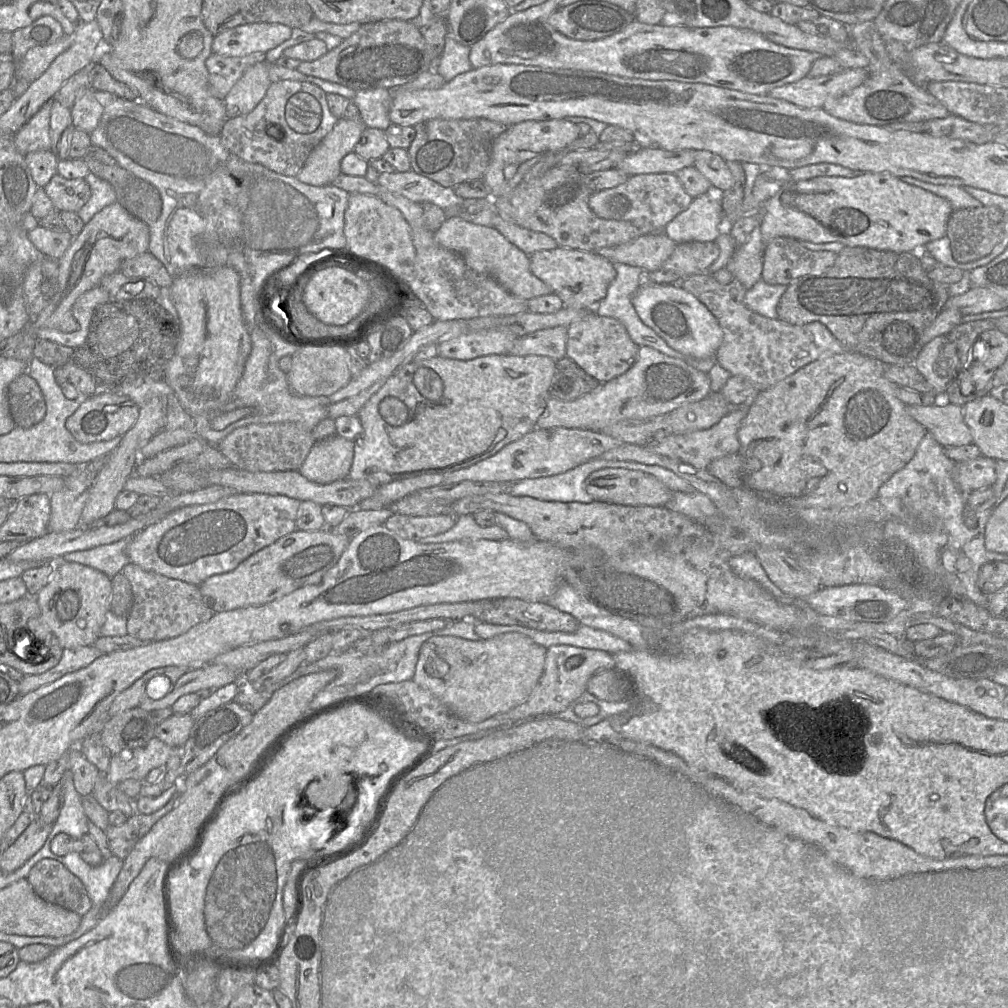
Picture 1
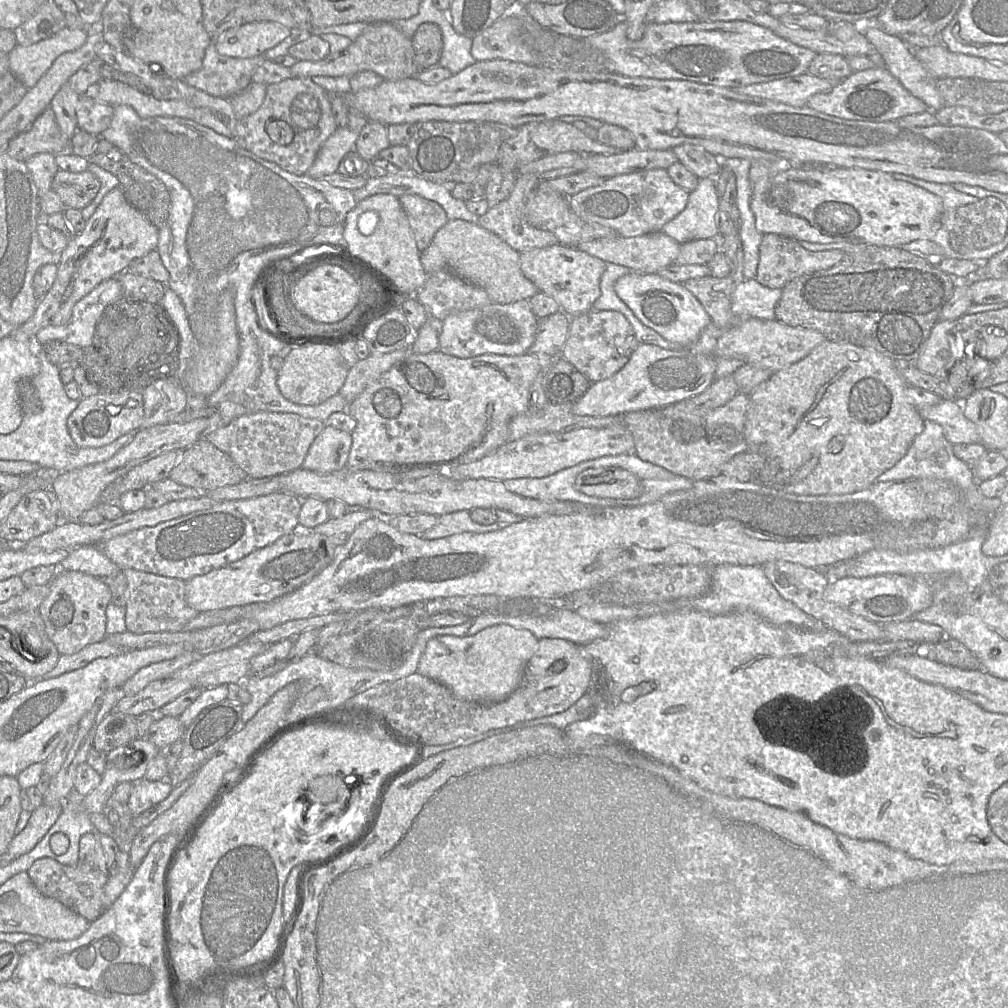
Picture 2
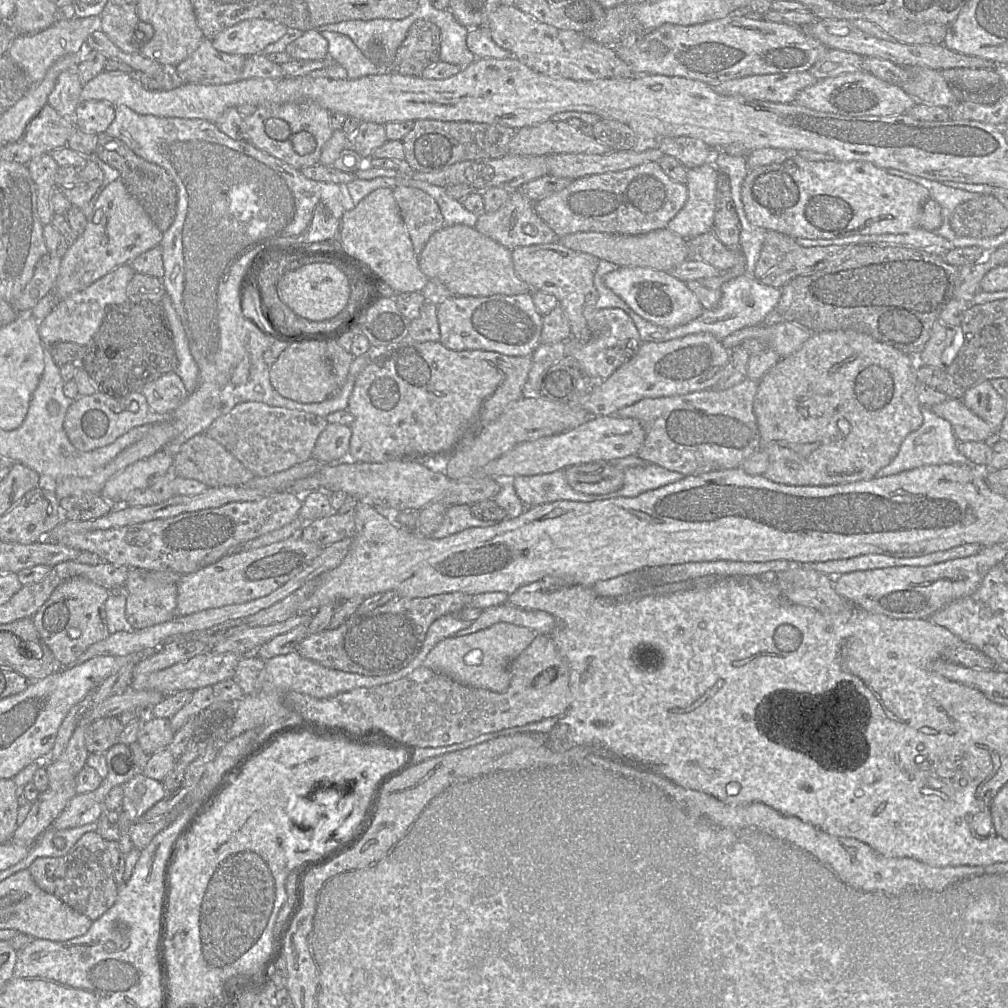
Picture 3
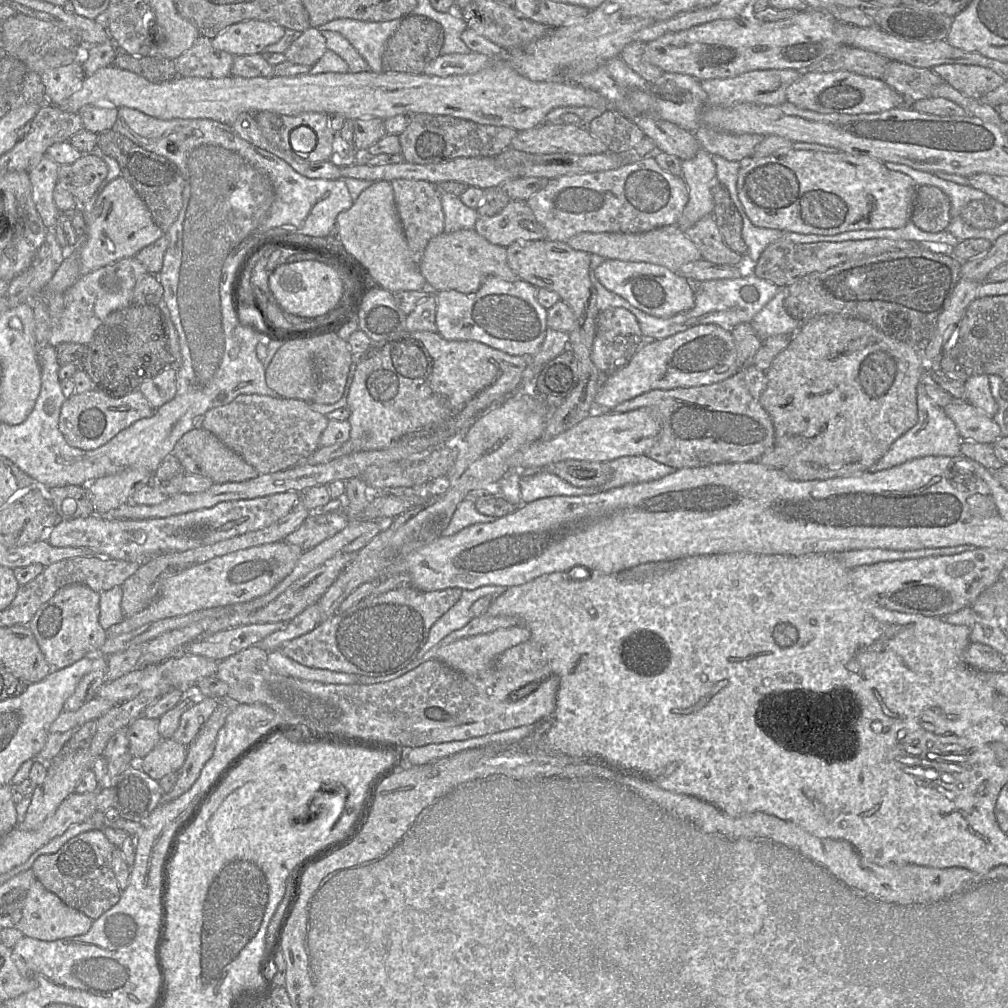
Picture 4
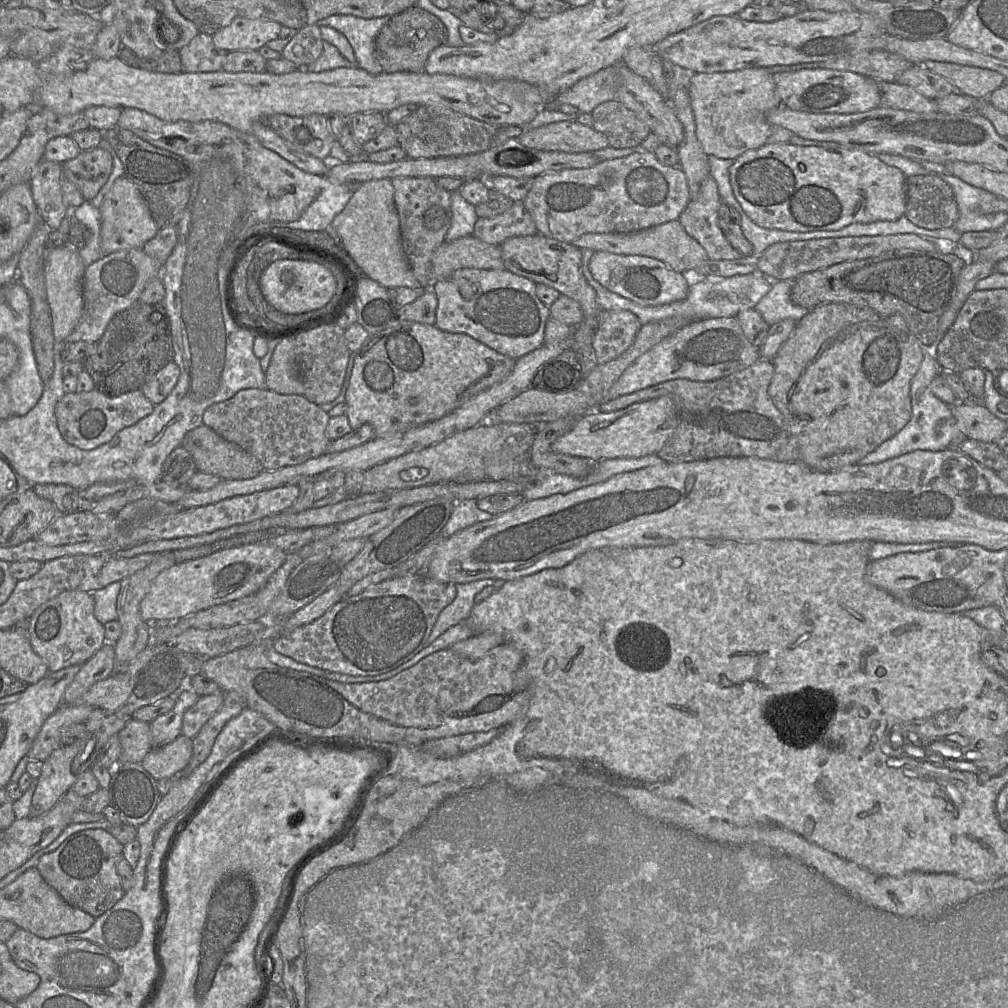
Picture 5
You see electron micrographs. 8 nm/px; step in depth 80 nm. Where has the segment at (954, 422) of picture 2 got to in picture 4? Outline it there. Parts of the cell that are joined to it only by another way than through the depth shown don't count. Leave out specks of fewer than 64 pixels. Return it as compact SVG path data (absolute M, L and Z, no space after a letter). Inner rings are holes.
M954 400L942 409L953 420L963 440L994 444L1002 436L993 418L965 400Z

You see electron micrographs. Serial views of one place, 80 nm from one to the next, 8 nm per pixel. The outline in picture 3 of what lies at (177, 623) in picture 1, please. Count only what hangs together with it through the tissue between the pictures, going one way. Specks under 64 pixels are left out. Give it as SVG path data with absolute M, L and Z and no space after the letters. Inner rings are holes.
M130 569L125 583L126 618L134 629L144 629L175 617L177 583L146 580L147 571Z

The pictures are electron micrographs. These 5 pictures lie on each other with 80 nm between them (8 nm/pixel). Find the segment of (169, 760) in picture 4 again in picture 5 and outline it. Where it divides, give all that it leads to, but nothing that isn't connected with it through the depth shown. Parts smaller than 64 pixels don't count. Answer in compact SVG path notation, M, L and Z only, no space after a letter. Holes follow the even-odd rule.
M180 735L173 742L151 749L141 762L141 766L157 781L174 778L187 766L192 756L193 739Z

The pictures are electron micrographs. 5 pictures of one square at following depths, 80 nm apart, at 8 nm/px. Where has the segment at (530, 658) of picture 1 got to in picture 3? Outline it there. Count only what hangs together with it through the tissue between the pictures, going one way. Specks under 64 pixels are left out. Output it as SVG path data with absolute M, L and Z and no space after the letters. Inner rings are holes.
M497 623L466 636L443 639L429 652L422 666L467 686L503 692L510 684L510 664L531 644L535 636L536 633L529 628Z

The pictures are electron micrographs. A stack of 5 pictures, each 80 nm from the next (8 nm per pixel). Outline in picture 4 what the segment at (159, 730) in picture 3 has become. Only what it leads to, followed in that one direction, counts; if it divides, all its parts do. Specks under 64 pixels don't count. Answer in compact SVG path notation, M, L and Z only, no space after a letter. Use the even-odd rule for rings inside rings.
M141 716L128 727L129 751L136 761L142 760L162 740L159 720Z

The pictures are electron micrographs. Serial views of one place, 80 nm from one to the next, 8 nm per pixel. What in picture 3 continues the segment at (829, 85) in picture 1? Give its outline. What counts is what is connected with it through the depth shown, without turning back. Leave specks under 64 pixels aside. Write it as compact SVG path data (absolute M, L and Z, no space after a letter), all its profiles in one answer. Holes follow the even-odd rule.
M810 71L750 75L721 82L713 89L721 95L747 99L792 103L796 95L817 81Z

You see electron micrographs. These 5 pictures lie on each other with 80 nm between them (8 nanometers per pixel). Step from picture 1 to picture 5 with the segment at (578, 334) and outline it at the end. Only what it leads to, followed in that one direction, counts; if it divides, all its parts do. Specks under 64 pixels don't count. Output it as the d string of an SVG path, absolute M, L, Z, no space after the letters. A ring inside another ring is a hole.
M601 311L593 334L592 345L598 364L623 354L634 342L641 327L638 317L630 311Z

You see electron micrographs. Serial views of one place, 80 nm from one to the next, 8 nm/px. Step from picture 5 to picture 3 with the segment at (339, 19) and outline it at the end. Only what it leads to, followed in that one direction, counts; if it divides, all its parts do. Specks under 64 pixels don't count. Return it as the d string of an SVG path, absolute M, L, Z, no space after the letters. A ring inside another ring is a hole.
M413 15L402 19L375 19L375 20L350 20L339 22L335 24L329 24L317 28L318 32L330 31L335 33L340 33L349 37L353 43L358 47L358 49L369 58L369 51L371 47L378 45L385 49L385 65L389 64L389 70L392 70L392 62L396 55L396 52L402 42L405 40L411 25L416 21Z

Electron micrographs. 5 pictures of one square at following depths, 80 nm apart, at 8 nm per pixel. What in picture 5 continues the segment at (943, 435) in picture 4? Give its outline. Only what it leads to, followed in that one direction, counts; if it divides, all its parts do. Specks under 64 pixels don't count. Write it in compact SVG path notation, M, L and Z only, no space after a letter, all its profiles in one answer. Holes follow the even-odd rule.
M935 348L925 349L925 357L918 372L913 377L910 386L912 407L911 419L896 435L883 442L875 450L862 458L859 461L859 464L878 464L916 450L935 452L942 451L950 447L949 445L944 445L944 438L940 438L936 433L936 427L941 421L953 417L951 406L938 399L931 390L932 381L937 378L941 372L942 370L935 356Z

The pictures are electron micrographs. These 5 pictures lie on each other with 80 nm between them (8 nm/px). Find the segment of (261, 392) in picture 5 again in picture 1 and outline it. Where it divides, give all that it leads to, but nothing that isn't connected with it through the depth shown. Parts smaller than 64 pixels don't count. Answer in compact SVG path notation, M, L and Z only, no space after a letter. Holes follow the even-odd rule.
M293 422L250 424L235 429L217 445L231 465L250 472L298 470L315 440L307 431Z

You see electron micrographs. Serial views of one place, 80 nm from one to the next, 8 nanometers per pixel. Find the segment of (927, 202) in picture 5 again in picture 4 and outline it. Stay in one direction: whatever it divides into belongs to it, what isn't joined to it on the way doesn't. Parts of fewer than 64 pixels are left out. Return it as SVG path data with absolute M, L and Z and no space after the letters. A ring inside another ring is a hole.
M918 185L911 222L923 231L944 231L950 223L950 208L950 198L942 190Z

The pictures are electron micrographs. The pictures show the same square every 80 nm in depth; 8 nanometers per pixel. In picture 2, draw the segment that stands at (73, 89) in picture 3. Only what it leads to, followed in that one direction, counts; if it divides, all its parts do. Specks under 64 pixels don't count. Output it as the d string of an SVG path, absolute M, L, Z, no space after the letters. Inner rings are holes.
M65 83L53 97L50 106L55 113L57 124L61 132L70 140L76 132L76 106L81 96Z

